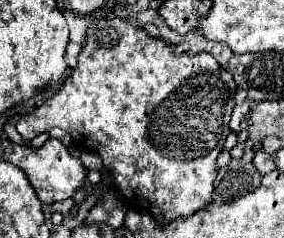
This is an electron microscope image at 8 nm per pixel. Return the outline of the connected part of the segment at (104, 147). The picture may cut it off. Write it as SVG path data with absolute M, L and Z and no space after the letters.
M108 16L108 18L96 18L96 22L92 26L88 26L88 32L86 32L86 44L78 56L78 66L72 70L72 74L68 76L68 80L64 82L62 90L52 96L50 100L46 100L40 108L36 108L32 114L26 114L18 120L16 124L16 130L22 134L24 140L32 140L36 138L38 134L42 132L48 132L52 126L58 126L58 128L64 128L66 132L72 134L72 138L76 142L80 142L82 146L86 148L92 148L100 154L106 170L110 172L118 172L118 190L136 206L142 206L146 208L148 212L152 212L156 218L168 218L168 222L172 222L174 218L182 218L182 216L190 216L194 212L198 212L200 208L204 208L210 200L212 200L212 182L216 178L216 158L218 154L222 152L224 148L224 142L226 142L226 136L232 132L230 130L230 114L232 114L232 108L234 108L234 90L236 90L236 84L234 84L234 78L228 70L224 70L216 58L208 52L200 52L200 54L176 54L174 48L170 44L166 44L164 40L160 38L152 38L148 36L140 26L134 26L130 24L128 20L122 20L118 16Z

